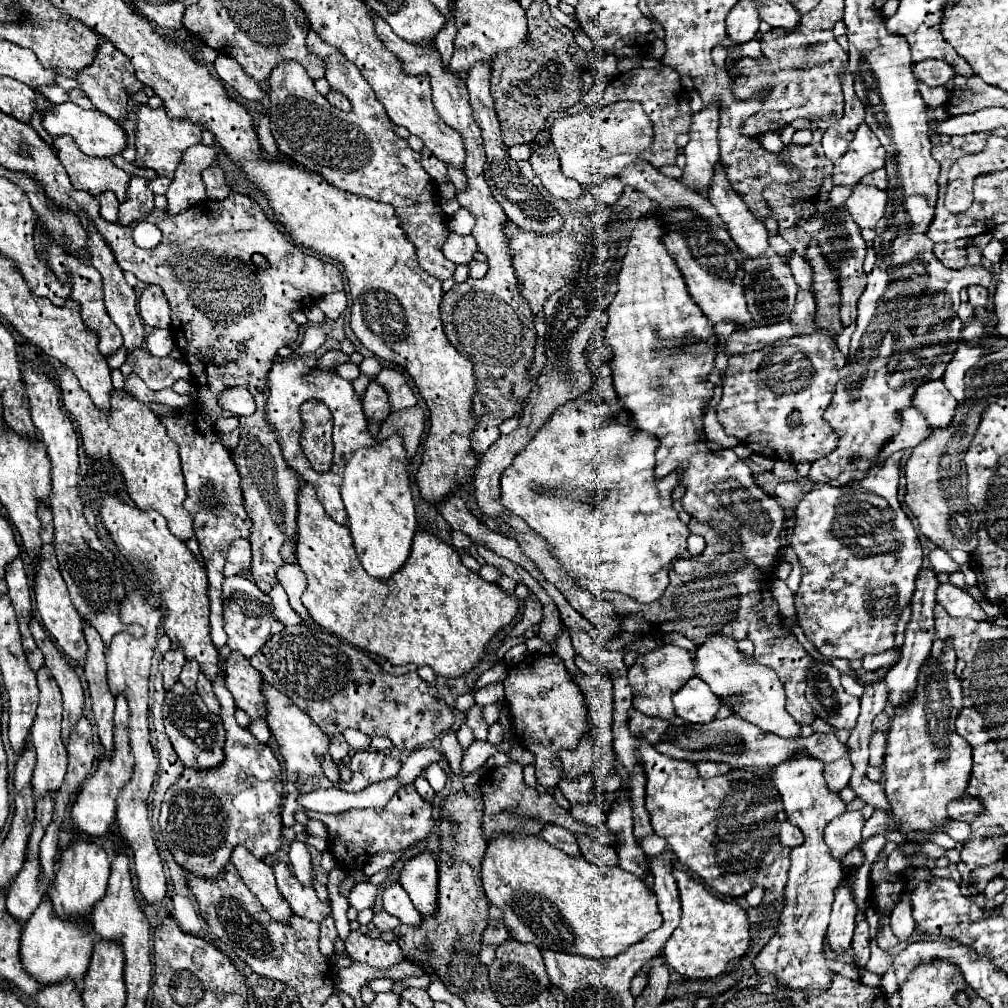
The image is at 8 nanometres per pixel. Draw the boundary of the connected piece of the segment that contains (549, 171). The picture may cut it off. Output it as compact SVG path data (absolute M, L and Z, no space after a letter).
M533 142L531 148L533 148L533 152L529 158L529 164L531 164L535 176L543 182L543 186L549 190L549 194L553 198L573 200L573 198L583 196L581 184L563 176L561 166L559 166L559 156L557 156L553 144L539 146L537 142Z

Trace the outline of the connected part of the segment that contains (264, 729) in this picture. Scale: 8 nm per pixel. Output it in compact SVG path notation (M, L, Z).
M259 720L259 722L251 722L251 734L259 740L259 742L269 742L269 736L271 736L271 732L269 732L269 726L267 726L267 722L265 720Z

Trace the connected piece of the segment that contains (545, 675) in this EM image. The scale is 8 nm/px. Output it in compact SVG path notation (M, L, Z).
M533 654L509 668L503 680L505 700L513 716L513 732L521 744L535 756L535 776L545 788L557 788L561 780L561 762L557 752L561 748L575 750L579 740L591 732L591 710L583 692L571 680L563 660L557 654Z

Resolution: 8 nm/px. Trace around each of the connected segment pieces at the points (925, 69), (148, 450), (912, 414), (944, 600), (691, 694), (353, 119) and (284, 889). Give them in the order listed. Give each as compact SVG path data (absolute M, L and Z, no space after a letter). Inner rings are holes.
M925 60L915 64L913 74L919 82L927 84L927 86L943 86L947 80L951 80L955 76L955 72L951 72L951 68L947 68L947 64L943 64L941 60Z
M69 368L57 370L59 388L61 388L61 404L63 410L77 424L81 442L85 452L93 460L109 460L113 462L125 478L125 486L133 502L141 510L157 510L169 522L169 530L183 542L195 538L195 526L191 514L183 508L183 500L187 496L183 474L179 468L179 450L175 442L167 436L161 420L149 410L147 404L139 402L135 396L123 390L113 390L111 396L111 414L103 414L95 408L89 394L83 392L75 374Z
M913 406L903 408L901 422L903 422L903 426L901 426L899 434L895 436L895 440L891 440L891 444L887 444L887 448L883 448L883 460L887 460L887 456L891 456L891 454L895 454L899 450L915 448L919 442L923 442L931 434L929 422Z
M951 582L941 584L937 588L937 602L949 612L949 616L959 618L959 616L971 616L975 620L987 620L987 614L981 610L979 602L973 600L967 592L961 588L953 586Z
M693 678L673 696L673 704L677 716L683 720L691 724L707 724L715 720L721 700L707 688L701 678Z
M309 28L307 44L325 60L327 82L331 88L349 98L353 110L341 112L333 108L315 90L315 84L303 66L295 62L279 64L279 68L271 72L269 80L269 120L277 148L297 164L319 172L325 180L329 180L329 184L341 190L391 204L395 208L395 216L401 220L405 236L415 246L419 266L437 280L451 278L455 264L451 264L441 252L441 244L449 236L447 218L439 204L435 180L419 164L421 154L411 150L407 142L393 132L393 124L387 118L383 104L375 98L373 88L369 88L367 80L349 60L345 60L345 56L335 52L329 44L319 42L313 28Z
M275 862L273 870L275 870L279 892L291 904L291 908L293 908L293 912L297 916L321 924L331 914L331 906L321 902L311 886L301 884L291 874L291 870L289 870L289 866L285 862Z

